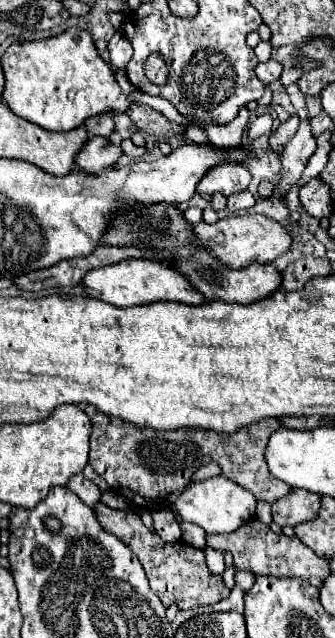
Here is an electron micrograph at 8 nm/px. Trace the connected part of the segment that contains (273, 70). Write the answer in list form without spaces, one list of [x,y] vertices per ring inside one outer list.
[[[269,59],[269,61],[259,63],[259,65],[255,67],[257,77],[259,77],[265,85],[269,85],[269,83],[277,81],[277,79],[279,79],[279,75],[281,75],[281,71],[283,71],[283,67],[281,67],[281,63],[277,63],[275,59]]]

